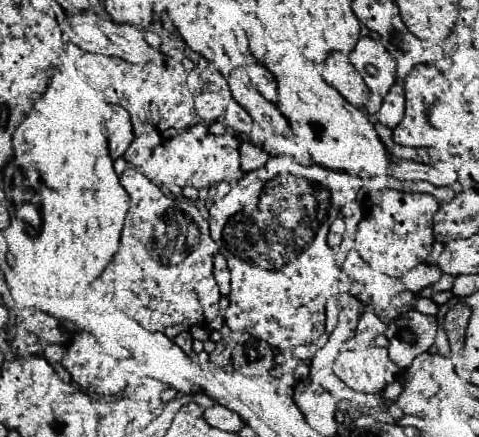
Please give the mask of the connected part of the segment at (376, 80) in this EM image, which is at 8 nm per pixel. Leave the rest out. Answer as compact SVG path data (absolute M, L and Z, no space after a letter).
M359 37L347 57L369 87L369 101L365 103L365 109L369 115L375 115L381 107L383 95L395 81L395 63L385 45L371 37Z

